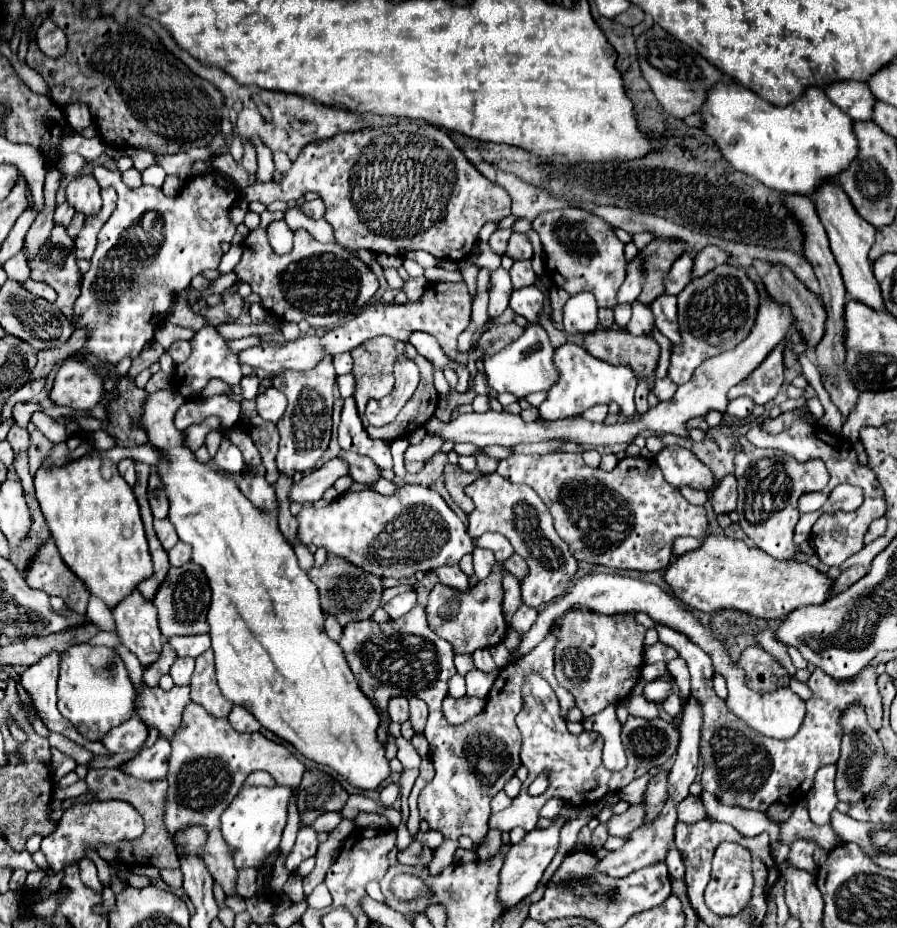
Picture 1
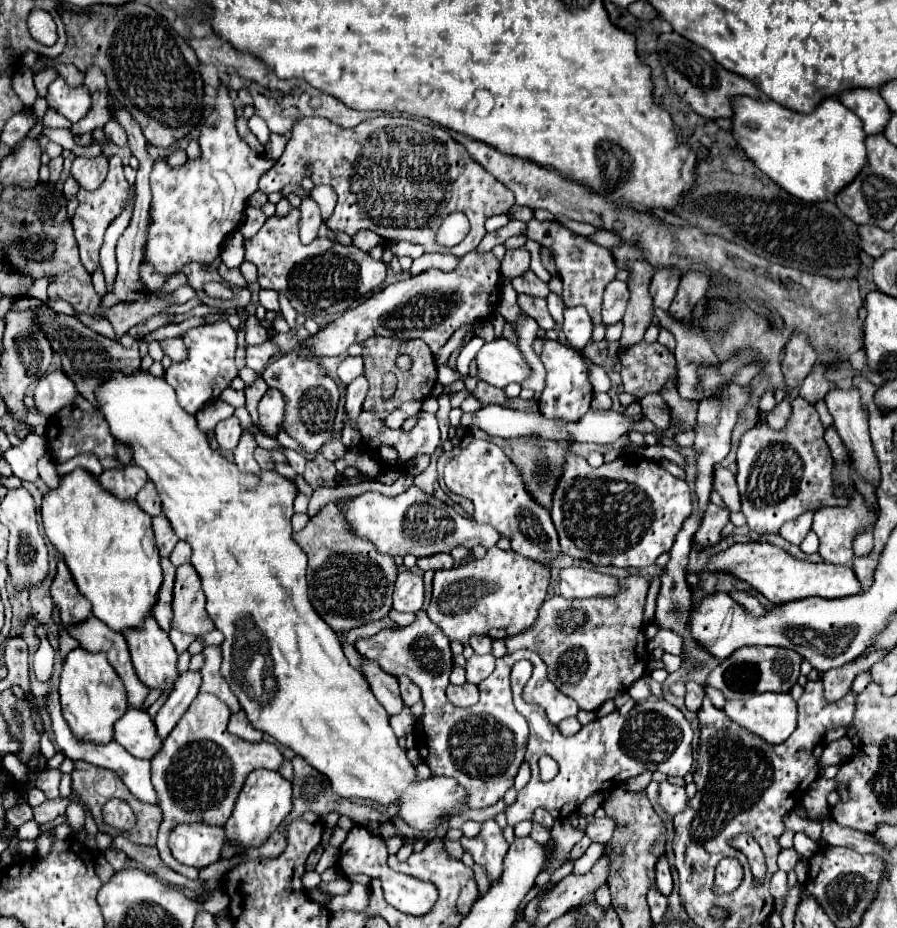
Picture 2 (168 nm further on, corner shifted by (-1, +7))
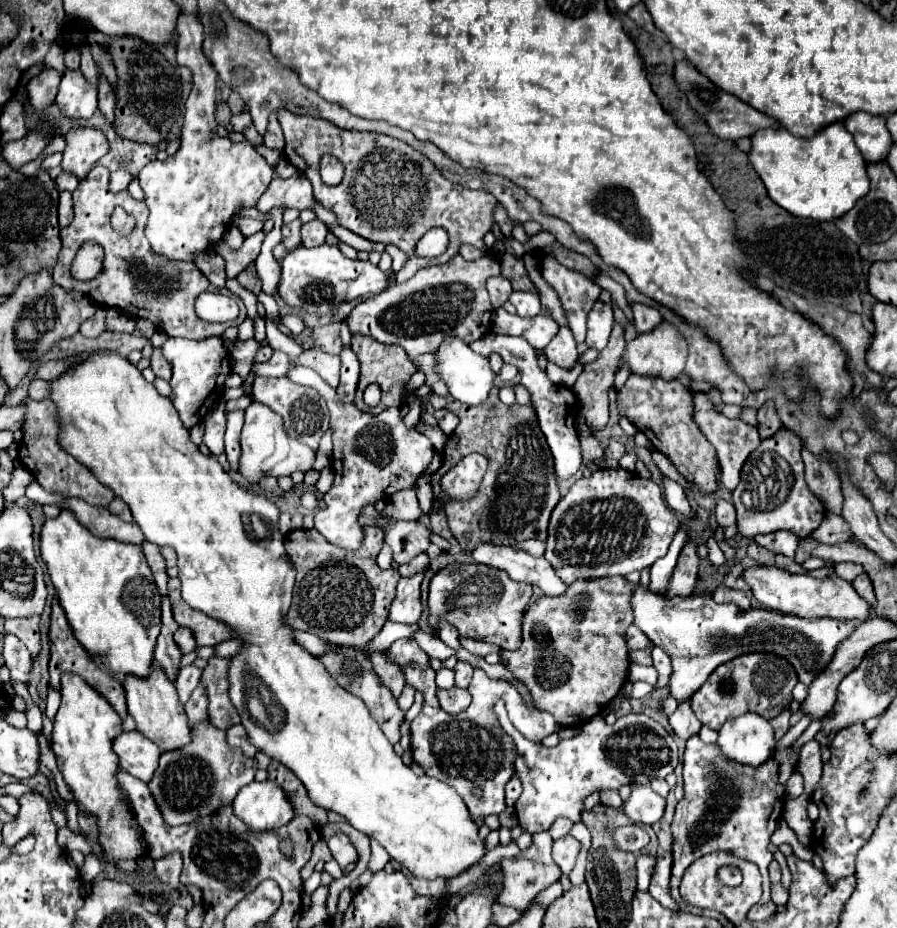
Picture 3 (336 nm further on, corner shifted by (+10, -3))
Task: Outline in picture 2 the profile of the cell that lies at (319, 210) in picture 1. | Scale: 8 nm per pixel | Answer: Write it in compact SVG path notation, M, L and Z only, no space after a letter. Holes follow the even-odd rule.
M303 198L299 210L301 210L301 242L307 244L317 238L317 230L323 220L321 220L319 204L313 198Z

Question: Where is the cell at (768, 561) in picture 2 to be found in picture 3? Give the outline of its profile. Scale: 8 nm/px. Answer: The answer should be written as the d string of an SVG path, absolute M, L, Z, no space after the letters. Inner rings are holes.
M754 566L744 572L746 582L752 588L754 598L772 610L778 610L782 614L796 614L800 618L838 618L838 620L868 620L872 618L870 604L858 596L858 592L848 584L846 580L838 578L836 574L826 576L824 580L812 578L808 574L796 576L786 570L780 570L776 566Z

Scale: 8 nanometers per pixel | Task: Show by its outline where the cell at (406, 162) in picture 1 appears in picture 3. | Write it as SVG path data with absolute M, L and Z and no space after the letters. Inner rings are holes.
M286 108L278 110L278 122L286 138L284 154L288 162L308 176L316 200L324 208L332 210L344 228L370 242L398 246L408 256L408 262L418 262L418 270L430 264L448 262L456 256L460 244L472 244L474 248L490 254L490 248L484 244L484 234L494 222L492 210L496 200L486 190L466 190L448 182L426 156L392 136L376 132L348 132L324 118L300 116ZM322 154L336 156L346 168L344 180L336 188L326 186L320 180L318 162ZM434 226L448 230L450 244L446 252L440 254L440 258L416 256L414 248L418 240Z

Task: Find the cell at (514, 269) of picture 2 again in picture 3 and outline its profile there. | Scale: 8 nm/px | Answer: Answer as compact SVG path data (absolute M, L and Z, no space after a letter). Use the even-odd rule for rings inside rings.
M496 276L488 280L488 294L490 294L490 304L494 310L498 310L510 296L512 286L504 276Z

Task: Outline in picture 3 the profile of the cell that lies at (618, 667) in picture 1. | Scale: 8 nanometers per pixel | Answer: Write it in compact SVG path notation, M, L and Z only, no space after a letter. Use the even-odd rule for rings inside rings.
M624 576L586 580L580 578L572 582L564 594L542 596L540 600L530 604L522 618L522 646L514 652L500 652L502 664L506 664L512 670L512 674L530 688L536 708L550 712L558 724L586 724L590 718L598 716L606 708L606 704L618 694L620 686L626 682L630 660L624 630L634 620L628 602L630 596L632 584Z

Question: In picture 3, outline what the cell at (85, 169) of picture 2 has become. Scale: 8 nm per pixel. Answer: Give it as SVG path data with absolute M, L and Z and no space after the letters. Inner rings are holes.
M72 128L64 134L66 150L62 158L62 170L70 170L76 178L84 178L90 168L110 150L110 144L98 128Z

